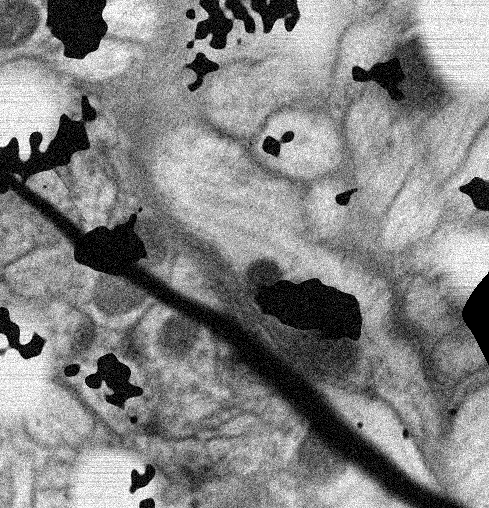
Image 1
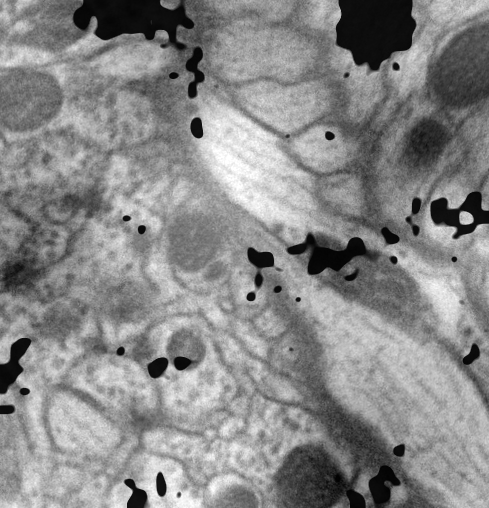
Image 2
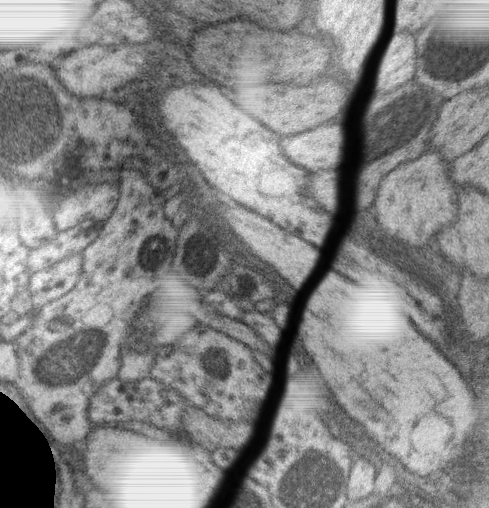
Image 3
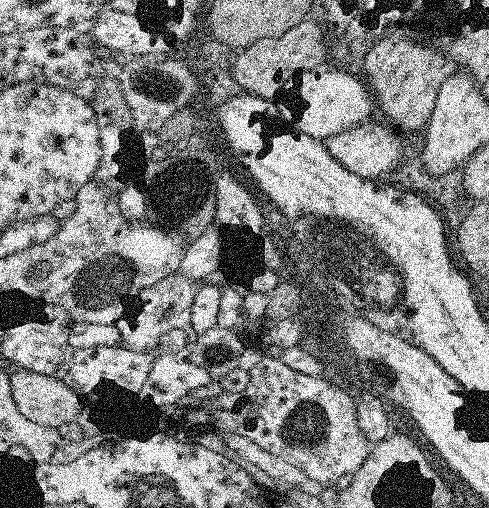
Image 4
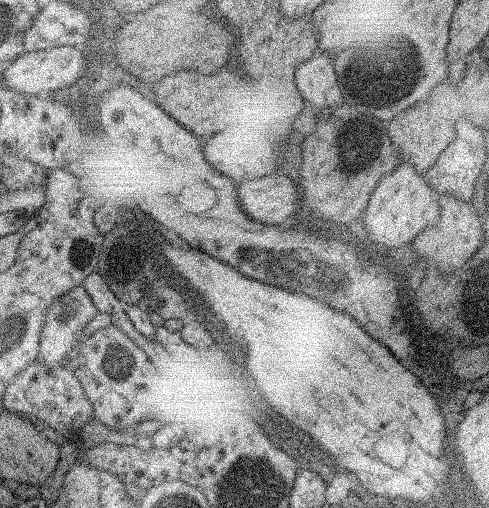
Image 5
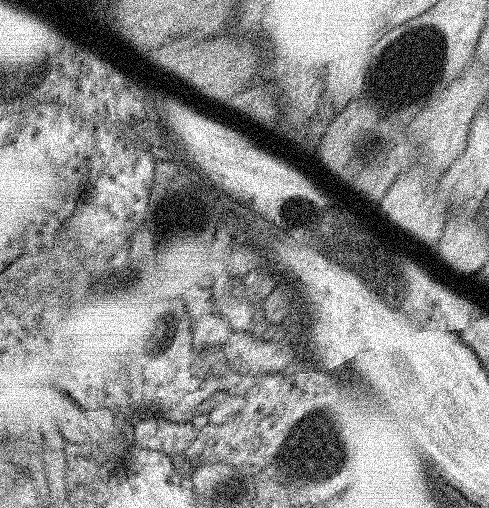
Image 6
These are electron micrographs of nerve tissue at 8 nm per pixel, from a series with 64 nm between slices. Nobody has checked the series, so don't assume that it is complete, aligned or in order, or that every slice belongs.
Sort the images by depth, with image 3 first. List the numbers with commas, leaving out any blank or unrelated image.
3, 5, 2, 6, 1, 4

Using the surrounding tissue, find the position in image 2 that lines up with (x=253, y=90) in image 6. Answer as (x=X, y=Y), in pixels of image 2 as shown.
(x=320, y=78)

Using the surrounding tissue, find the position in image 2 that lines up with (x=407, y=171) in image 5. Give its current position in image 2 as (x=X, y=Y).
(x=456, y=188)

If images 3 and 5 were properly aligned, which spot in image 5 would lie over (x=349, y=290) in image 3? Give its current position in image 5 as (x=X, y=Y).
(x=298, y=299)

